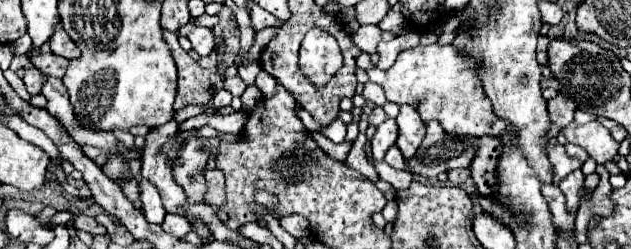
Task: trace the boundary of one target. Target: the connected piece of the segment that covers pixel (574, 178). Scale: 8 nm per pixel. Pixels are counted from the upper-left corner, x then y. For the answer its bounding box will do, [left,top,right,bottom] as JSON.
[559,169,585,215]

